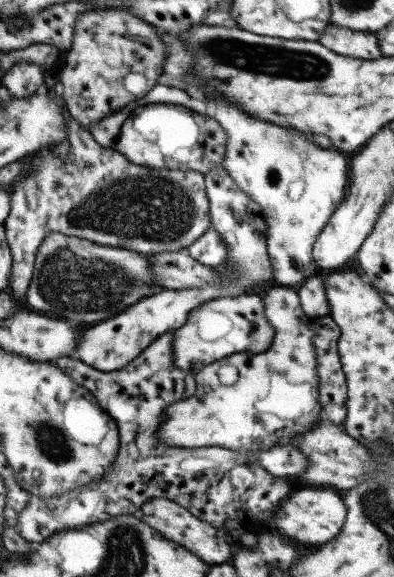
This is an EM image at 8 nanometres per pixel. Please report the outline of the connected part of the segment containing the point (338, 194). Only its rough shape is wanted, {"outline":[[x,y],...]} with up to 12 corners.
{"outline":[[156,26],[162,75],[225,130],[223,169],[259,207],[270,283],[311,277],[347,155],[251,117],[192,77]]}

